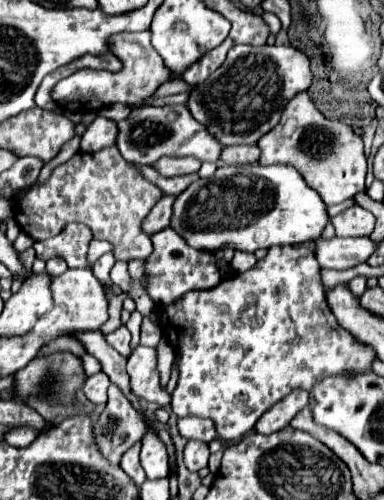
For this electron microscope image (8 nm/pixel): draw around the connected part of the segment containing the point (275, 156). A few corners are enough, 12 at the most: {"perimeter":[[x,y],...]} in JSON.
{"perimeter":[[298,93],[260,141],[326,205],[364,191],[362,139]]}

